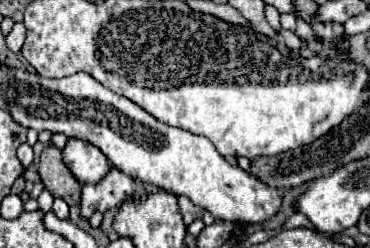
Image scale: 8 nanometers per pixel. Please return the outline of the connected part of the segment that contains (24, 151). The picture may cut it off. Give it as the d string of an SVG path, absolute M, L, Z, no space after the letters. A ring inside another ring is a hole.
M22 144L22 146L18 148L18 160L22 162L24 170L34 162L34 150L32 150L30 144Z

